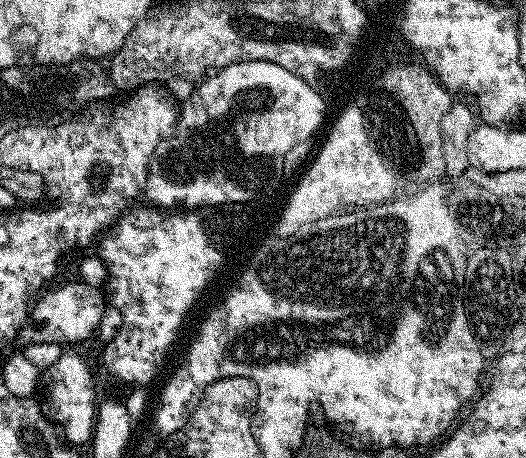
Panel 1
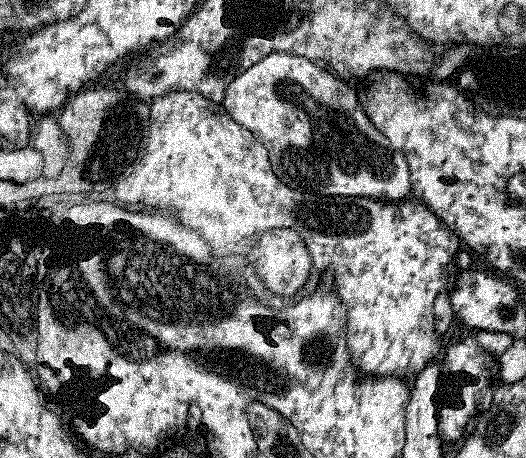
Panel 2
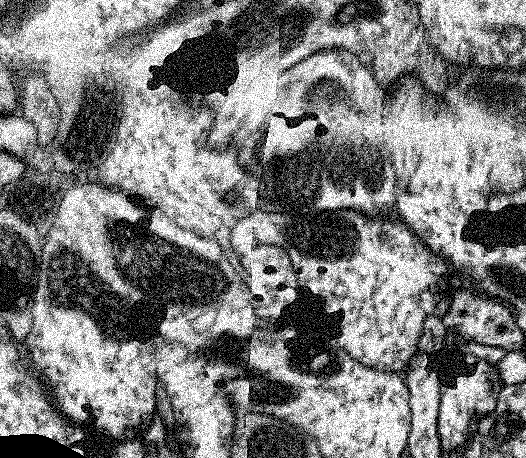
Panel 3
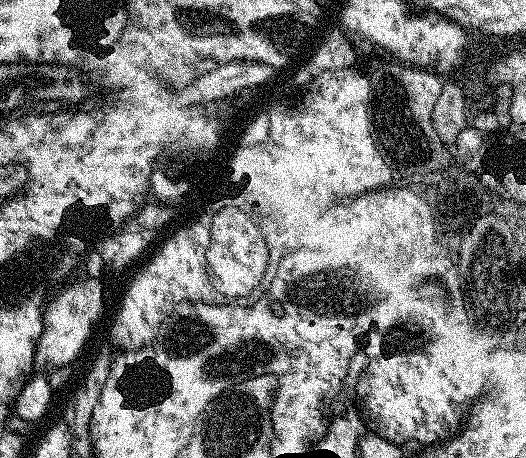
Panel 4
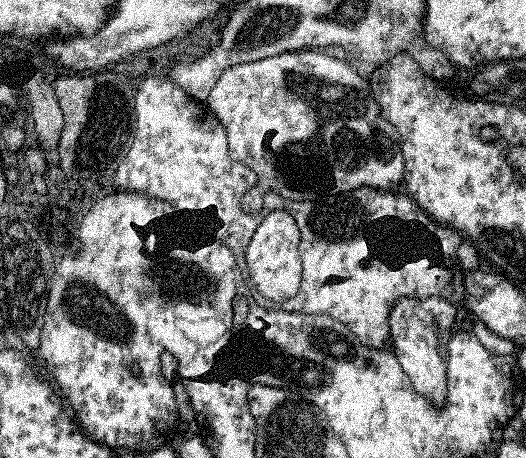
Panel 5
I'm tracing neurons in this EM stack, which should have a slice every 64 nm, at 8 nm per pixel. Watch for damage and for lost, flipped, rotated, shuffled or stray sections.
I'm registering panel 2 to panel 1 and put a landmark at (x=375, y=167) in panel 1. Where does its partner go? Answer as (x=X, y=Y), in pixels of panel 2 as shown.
(x=141, y=176)

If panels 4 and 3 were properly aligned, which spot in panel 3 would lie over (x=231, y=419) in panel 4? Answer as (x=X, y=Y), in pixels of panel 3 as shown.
(x=278, y=448)

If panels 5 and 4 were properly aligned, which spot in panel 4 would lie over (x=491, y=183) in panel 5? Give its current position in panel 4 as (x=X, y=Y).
(x=45, y=194)

